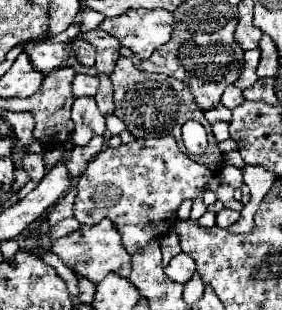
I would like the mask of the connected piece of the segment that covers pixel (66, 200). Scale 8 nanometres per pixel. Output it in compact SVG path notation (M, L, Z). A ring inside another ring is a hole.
M71 187L67 191L67 195L63 199L59 199L59 203L55 203L55 207L47 215L49 225L55 225L55 223L59 223L67 217L73 217L73 199L75 199L75 195L77 195L77 191L75 191L75 187Z

